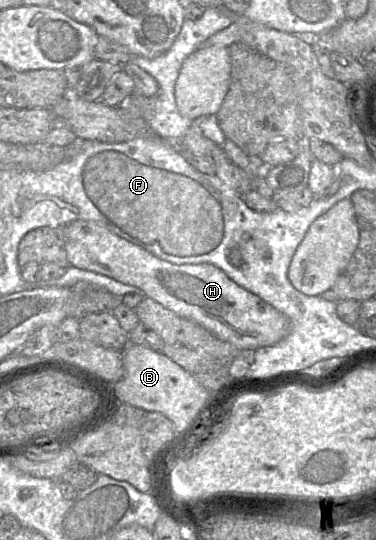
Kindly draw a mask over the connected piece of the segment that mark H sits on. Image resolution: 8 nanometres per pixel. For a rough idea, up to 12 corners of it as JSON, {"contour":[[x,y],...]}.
{"contour":[[91,220],[70,266],[135,286],[238,349],[291,331],[218,267],[173,264]]}

